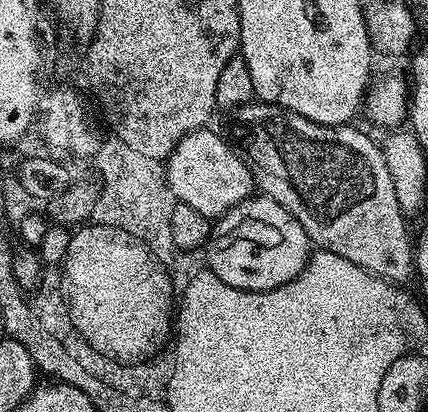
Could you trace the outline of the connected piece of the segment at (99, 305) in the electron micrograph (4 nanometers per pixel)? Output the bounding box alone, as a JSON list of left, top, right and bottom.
[60,223,176,360]

